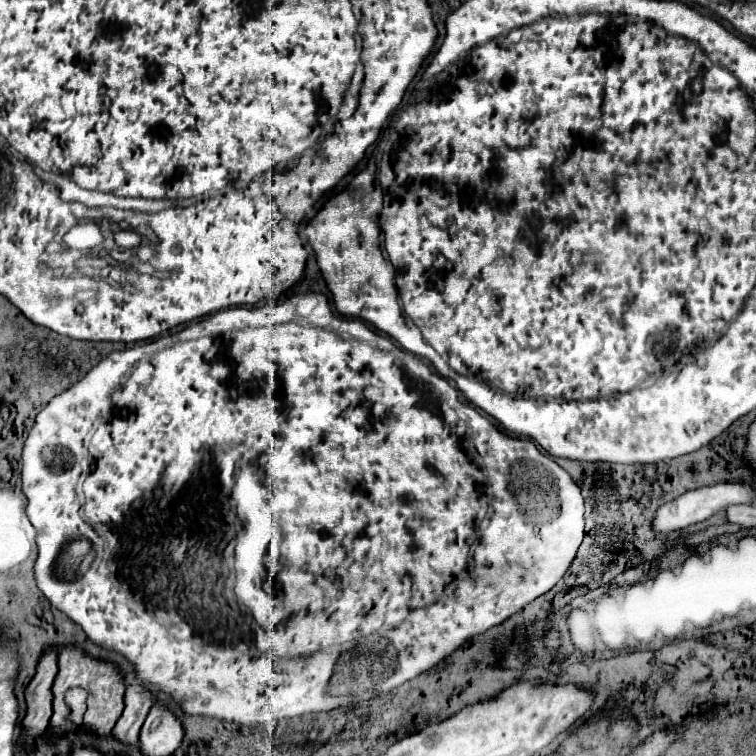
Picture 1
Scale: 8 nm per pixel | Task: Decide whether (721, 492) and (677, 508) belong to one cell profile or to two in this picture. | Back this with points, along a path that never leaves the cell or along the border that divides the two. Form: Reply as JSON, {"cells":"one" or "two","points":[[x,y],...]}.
{"cells":"one","points":[[699,498]]}

